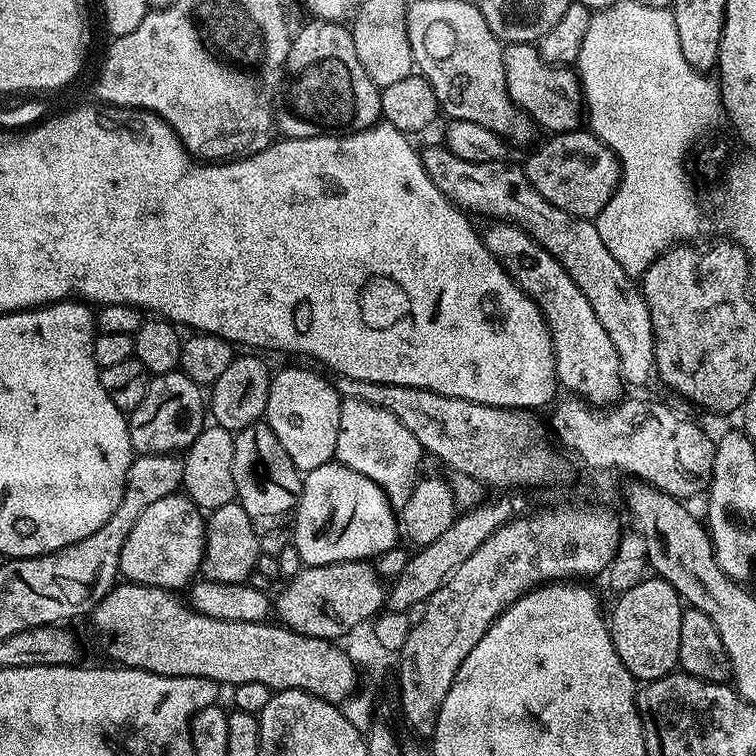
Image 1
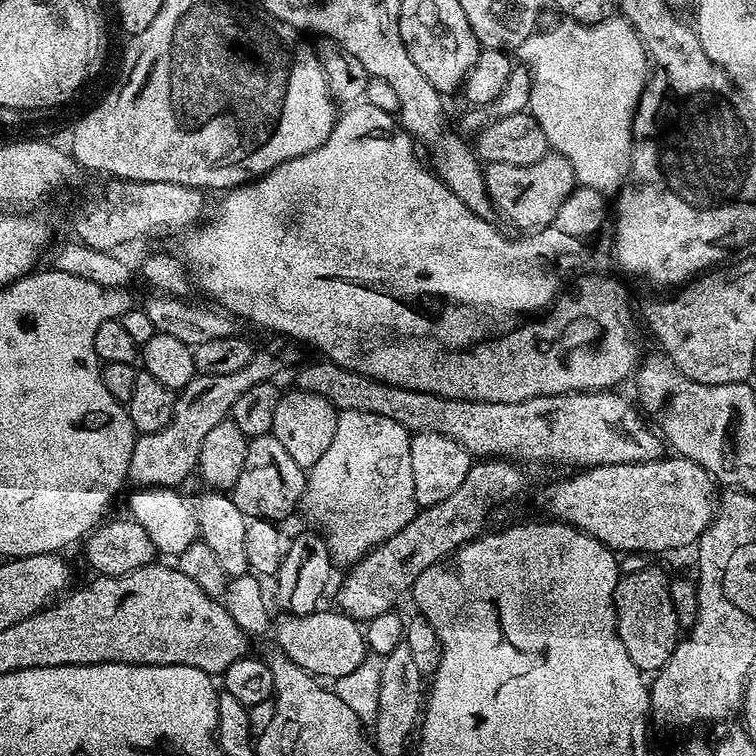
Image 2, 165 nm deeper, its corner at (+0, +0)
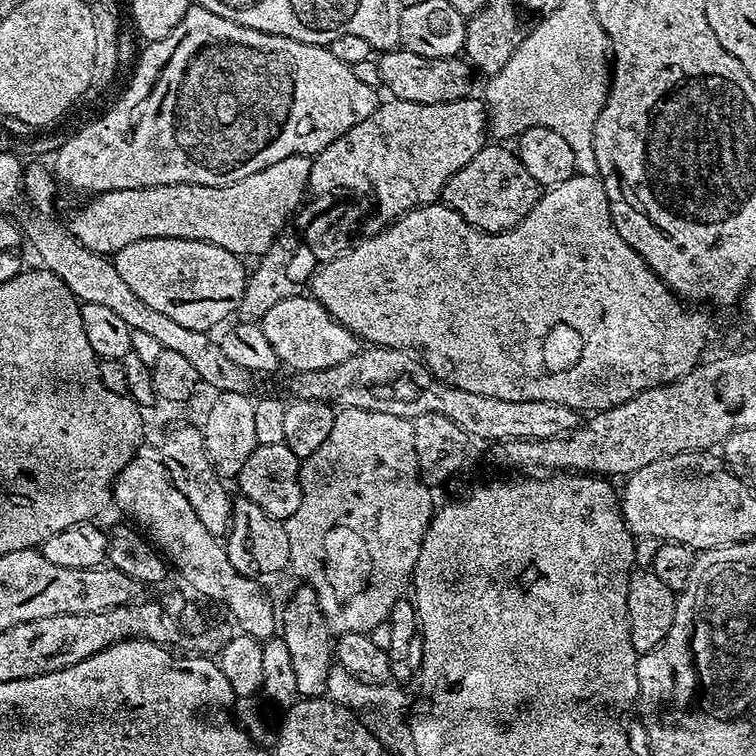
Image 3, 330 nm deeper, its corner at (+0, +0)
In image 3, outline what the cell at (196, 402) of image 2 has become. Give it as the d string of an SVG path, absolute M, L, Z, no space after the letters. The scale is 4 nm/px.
M308 294L291 296L277 302L258 323L264 329L266 338L270 338L270 346L274 346L281 365L292 372L330 370L330 366L338 366L338 362L354 358L354 354L362 347L361 341L350 329L339 324Z

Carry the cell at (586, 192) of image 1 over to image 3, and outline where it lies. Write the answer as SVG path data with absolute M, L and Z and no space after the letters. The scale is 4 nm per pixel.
M488 142L450 182L446 182L443 203L462 214L466 222L470 222L483 232L510 232L528 217L530 210L539 202L542 185L534 178L526 166L522 166L520 157L511 147L500 142Z

